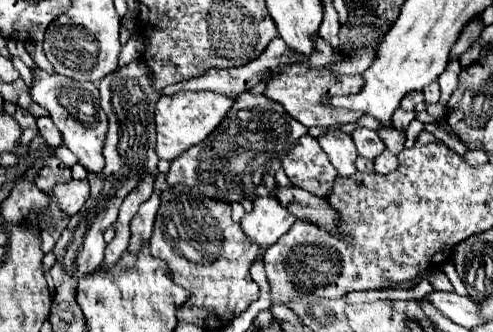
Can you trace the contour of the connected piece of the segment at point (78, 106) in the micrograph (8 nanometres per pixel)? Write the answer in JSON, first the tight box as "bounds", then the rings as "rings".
{"bounds":[31,70,107,176],"rings":[[[39,70],[33,74],[31,98],[49,112],[55,126],[63,134],[63,144],[79,158],[79,162],[87,168],[87,172],[99,176],[105,168],[103,142],[107,136],[107,116],[99,106],[97,86],[93,82],[77,82],[71,78],[63,78],[59,74],[47,74]]]}

